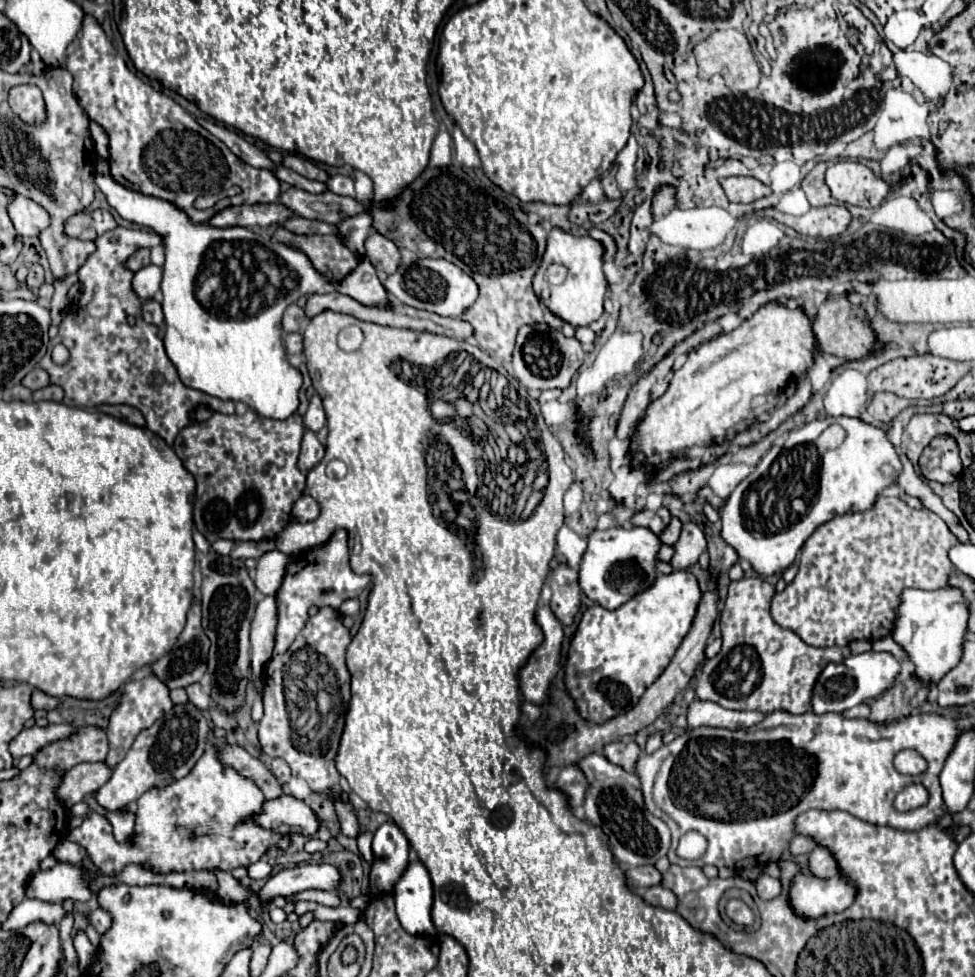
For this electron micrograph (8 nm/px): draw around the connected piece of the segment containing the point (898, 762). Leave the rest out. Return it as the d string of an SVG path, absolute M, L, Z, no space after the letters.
M900 751L894 759L894 765L904 775L914 776L926 771L926 759L918 757L918 753L914 751Z

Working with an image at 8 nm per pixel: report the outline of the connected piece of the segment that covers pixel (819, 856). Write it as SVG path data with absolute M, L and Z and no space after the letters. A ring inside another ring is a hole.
M816 845L816 849L810 853L808 867L810 867L810 873L818 879L830 879L838 873L838 865L836 865L832 853L820 845Z

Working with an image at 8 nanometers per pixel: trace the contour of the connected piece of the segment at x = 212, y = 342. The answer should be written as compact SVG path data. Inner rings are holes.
M96 175L96 183L122 219L152 229L164 241L164 347L182 383L218 399L244 401L258 415L268 419L286 419L294 415L300 405L298 395L302 387L302 375L286 359L286 351L280 339L280 321L284 309L296 303L298 297L306 293L330 293L334 291L334 285L328 281L326 289L326 277L322 277L310 265L310 259L304 253L280 243L270 243L266 247L264 239L246 227L214 227L210 223L192 223L186 211L170 205L170 201L126 189L110 175ZM204 251L206 257L214 253L214 259L220 263L222 283L220 289L216 289L210 307L202 309L195 296L195 284L202 267ZM234 269L238 269L238 273L246 273L242 317L230 317L230 321L222 321L222 317L228 317L232 307L236 309L240 291L238 283L242 281L242 275L232 275Z

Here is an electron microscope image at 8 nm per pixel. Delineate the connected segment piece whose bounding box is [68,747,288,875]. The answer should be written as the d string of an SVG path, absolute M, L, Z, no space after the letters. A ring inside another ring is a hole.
M208 747L190 775L164 789L152 789L138 799L134 847L118 843L112 835L110 821L96 811L88 811L84 823L74 827L68 839L84 847L92 863L106 875L116 875L128 863L142 863L154 871L190 871L210 867L228 871L256 863L274 845L282 849L288 847L286 837L244 821L246 815L260 811L262 801L262 791L250 779L240 777L234 769L222 767L216 757L216 747Z

